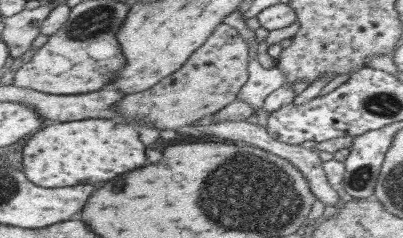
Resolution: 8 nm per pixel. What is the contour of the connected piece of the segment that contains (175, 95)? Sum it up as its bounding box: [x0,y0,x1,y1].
[114,23,248,131]

